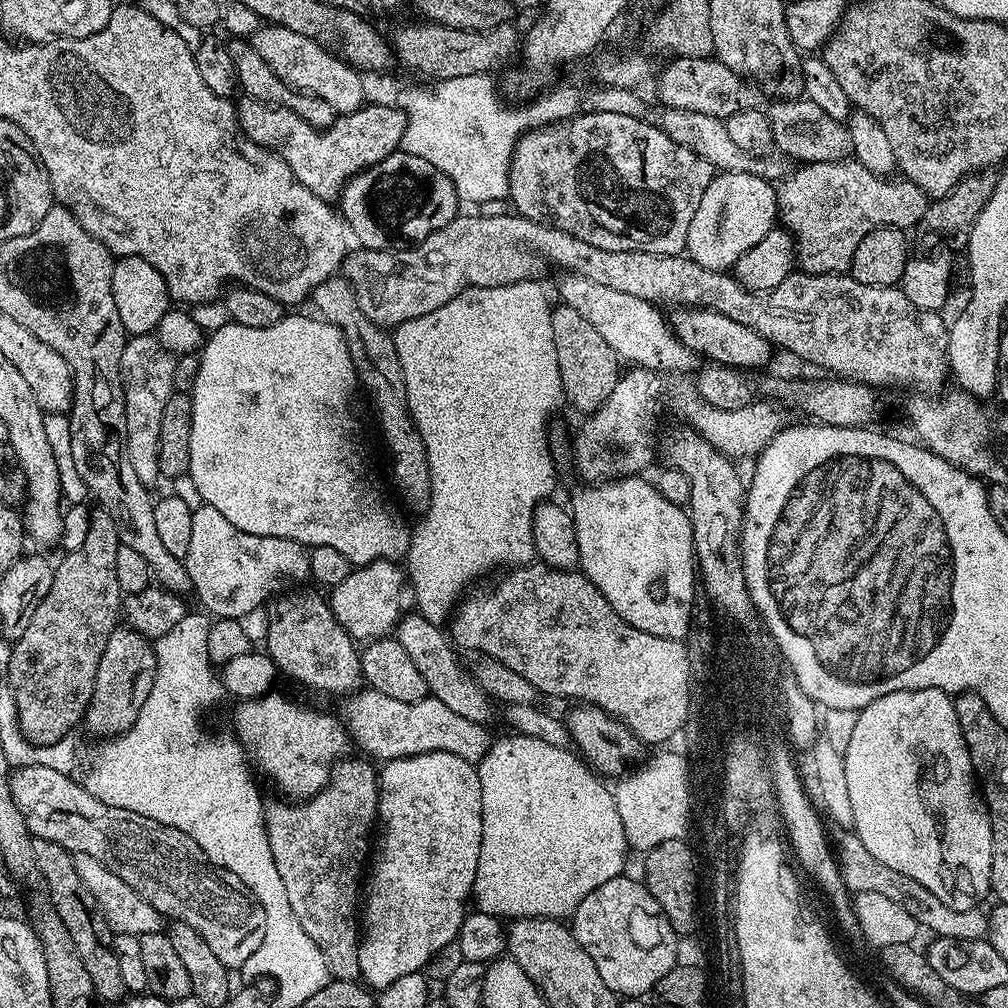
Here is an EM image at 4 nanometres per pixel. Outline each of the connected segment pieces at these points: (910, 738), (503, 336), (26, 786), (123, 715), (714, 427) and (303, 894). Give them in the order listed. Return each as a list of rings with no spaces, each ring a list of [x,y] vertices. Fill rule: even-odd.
[[[941,688],[898,690],[870,702],[859,713],[843,758],[854,810],[852,828],[862,838],[862,846],[878,862],[914,878],[954,910],[983,905],[992,887],[992,823],[978,791],[958,714],[954,714],[953,697]]]
[[[523,280],[506,286],[468,288],[450,302],[446,302],[446,306],[438,306],[438,310],[430,314],[422,314],[422,318],[410,318],[410,322],[402,322],[391,333],[391,337],[398,350],[398,362],[402,362],[408,409],[426,446],[426,462],[430,466],[432,487],[428,510],[423,517],[424,525],[412,532],[406,557],[406,575],[413,588],[415,611],[429,618],[441,618],[440,616],[444,615],[447,617],[457,601],[465,595],[464,587],[474,583],[483,572],[488,572],[491,568],[511,570],[531,564],[537,559],[535,543],[532,541],[532,519],[535,518],[536,508],[545,503],[551,497],[548,495],[556,488],[557,461],[554,459],[553,445],[550,439],[548,440],[548,423],[551,422],[552,415],[559,410],[560,404],[565,403],[562,378],[558,370],[558,354],[554,350],[552,308],[550,303],[548,304],[548,296],[544,293],[543,286],[536,280]]]
[[[46,766],[17,768],[11,773],[12,797],[33,837],[58,842],[58,846],[73,854],[81,852],[90,854],[90,858],[98,858],[106,870],[118,874],[126,886],[138,890],[138,894],[142,894],[161,916],[194,926],[222,966],[230,970],[243,969],[246,958],[250,958],[258,946],[262,946],[262,938],[266,938],[266,914],[242,878],[230,874],[230,870],[209,864],[198,842],[182,834],[182,830],[154,822],[154,818],[142,818],[142,814],[130,810],[106,806],[106,802],[98,802],[94,794],[87,792],[79,779],[71,780],[68,776],[71,775],[67,771],[50,770]]]
[[[118,626],[102,650],[102,662],[98,662],[98,674],[94,682],[94,694],[88,703],[86,725],[96,736],[115,738],[120,736],[138,718],[138,710],[150,695],[156,677],[156,650],[153,641],[127,626]]]
[[[688,386],[688,389],[680,396],[680,412],[689,420],[695,431],[699,432],[702,439],[707,440],[713,449],[721,452],[729,458],[736,456],[749,456],[755,458],[770,441],[779,435],[785,427],[786,421],[780,413],[781,405],[768,398],[760,398],[748,404],[742,410],[718,410],[710,406],[707,400],[703,400],[695,390],[695,387]]]
[[[345,758],[333,768],[331,780],[317,796],[303,802],[269,803],[264,809],[264,825],[270,838],[270,854],[274,854],[274,866],[278,866],[282,886],[286,886],[286,898],[290,898],[290,906],[298,917],[298,922],[302,922],[302,930],[306,930],[306,934],[314,938],[314,942],[328,959],[329,977],[332,980],[359,981],[358,950],[361,929],[357,920],[358,905],[362,900],[362,873],[370,856],[368,835],[371,832],[373,835],[374,825],[378,820],[376,807],[380,786],[377,769],[372,769],[367,764],[367,759],[352,759]]]

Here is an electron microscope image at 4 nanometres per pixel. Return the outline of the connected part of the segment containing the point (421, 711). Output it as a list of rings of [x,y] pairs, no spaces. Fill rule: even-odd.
[[[365,687],[351,693],[344,702],[342,723],[348,729],[351,743],[369,752],[364,753],[369,757],[377,756],[380,762],[431,752],[458,754],[458,758],[479,762],[494,741],[492,736],[488,737],[489,729],[485,725],[470,722],[462,718],[462,714],[454,714],[454,710],[449,710],[430,694],[418,702],[397,702],[378,690]]]

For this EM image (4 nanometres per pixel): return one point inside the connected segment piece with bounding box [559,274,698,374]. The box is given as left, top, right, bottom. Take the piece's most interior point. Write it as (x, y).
(634, 328)

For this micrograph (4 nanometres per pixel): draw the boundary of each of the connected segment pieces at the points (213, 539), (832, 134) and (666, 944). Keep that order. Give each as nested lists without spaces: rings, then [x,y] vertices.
[[[205,504],[193,511],[191,521],[193,533],[183,561],[195,596],[213,617],[243,619],[264,601],[267,603],[280,584],[309,577],[309,551],[293,539],[246,534],[231,525],[218,510]]]
[[[780,98],[777,101],[773,108],[767,109],[772,143],[777,153],[785,152],[780,154],[787,157],[789,161],[800,160],[796,162],[801,165],[838,162],[847,160],[853,155],[847,123],[830,118],[826,110],[814,106],[814,102],[807,98]]]
[[[628,874],[611,878],[597,889],[594,889],[570,916],[570,927],[574,938],[590,954],[594,966],[598,966],[598,974],[602,974],[602,982],[610,986],[620,998],[644,998],[655,989],[658,981],[663,978],[669,970],[677,967],[676,943],[678,937],[675,930],[670,926],[662,906],[650,894],[648,885],[639,879],[631,880]]]

